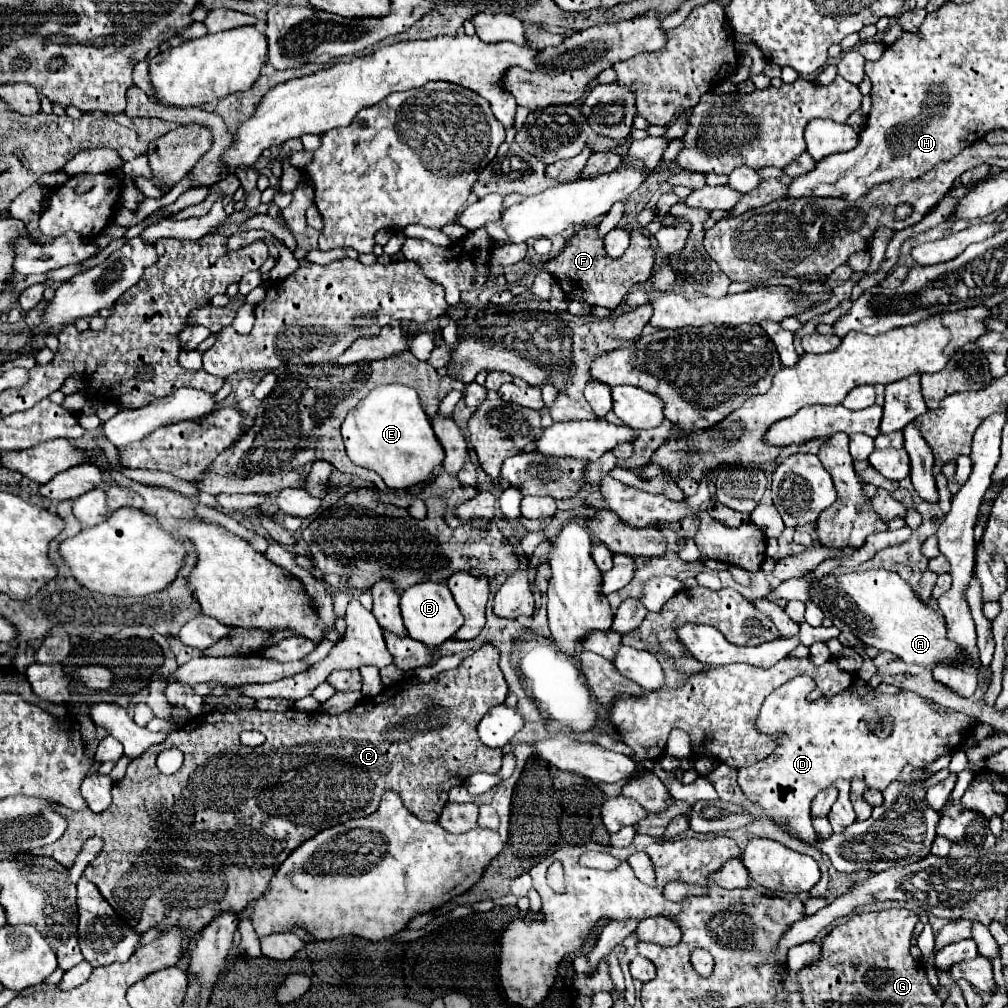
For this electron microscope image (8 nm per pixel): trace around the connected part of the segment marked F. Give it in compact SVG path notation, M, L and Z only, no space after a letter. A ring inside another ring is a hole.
M583 227L579 233L567 239L565 249L557 257L537 265L537 271L551 273L553 279L559 281L569 301L577 297L589 305L601 305L607 309L615 309L621 305L623 297L629 293L633 285L645 283L649 279L653 261L655 261L655 249L651 247L649 237L645 237L639 229L633 231L627 253L623 253L619 259L611 259L607 251L603 249L603 241L599 237L597 227Z

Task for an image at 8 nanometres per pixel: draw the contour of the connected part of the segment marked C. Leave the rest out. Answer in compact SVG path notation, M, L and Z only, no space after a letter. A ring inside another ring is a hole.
M483 645L479 647L473 655L465 657L459 667L455 669L449 669L449 671L441 671L437 673L431 681L427 683L415 683L411 679L401 679L399 683L391 685L391 687L385 687L379 695L375 697L363 697L353 709L345 711L345 713L339 713L339 715L329 715L329 713L321 713L321 711L313 711L313 713L301 713L301 711L283 711L283 713L275 713L275 711L259 711L259 709L247 709L247 711L209 711L201 717L193 717L191 721L187 721L187 725L181 725L179 729L171 731L167 741L159 743L159 745L151 745L143 757L137 761L133 761L129 767L127 767L127 773L125 777L115 783L115 789L113 789L113 803L111 807L97 815L97 813L91 813L91 809L83 809L83 811L69 811L65 807L59 807L59 811L67 817L69 821L69 827L67 831L63 833L63 837L59 841L55 841L53 845L49 847L41 847L41 849L35 849L31 853L35 855L49 855L49 857L55 857L63 867L73 867L75 863L75 857L77 853L81 851L81 845L85 843L87 837L93 837L93 835L99 835L103 837L105 841L105 849L99 853L99 857L95 861L91 861L85 869L85 877L89 881L93 881L101 895L105 897L105 901L119 913L119 917L131 927L135 929L137 933L145 933L149 927L157 927L161 933L167 933L169 929L181 929L185 933L183 937L183 951L187 949L187 943L191 937L195 937L205 925L209 925L209 921L221 913L221 911L233 911L233 913L239 913L241 909L245 909L249 903L253 903L255 899L263 897L267 891L269 891L269 881L273 879L275 871L279 869L279 865L291 855L291 851L301 845L301 841L307 841L309 837L321 833L323 829L329 829L329 827L335 827L339 823L345 823L349 819L355 819L355 817L367 817L371 813L377 811L379 803L381 803L381 797L385 791L395 791L399 793L403 805L419 819L423 821L437 821L445 803L447 803L447 793L451 787L459 787L465 783L467 777L471 777L473 773L477 771L485 771L485 773L497 773L501 769L501 759L503 759L503 751L501 749L491 749L487 745L483 745L483 741L479 739L477 735L477 725L479 721L483 719L483 715L493 709L495 705L501 705L507 697L507 681L499 669L499 651L493 647L493 645ZM245 729L259 729L267 739L261 747L245 747L241 741L239 741L239 735L245 731ZM165 749L179 749L185 759L183 759L183 767L173 773L173 775L163 775L157 767L155 767L155 757L165 751Z

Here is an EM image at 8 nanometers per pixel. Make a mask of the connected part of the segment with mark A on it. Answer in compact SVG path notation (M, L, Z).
M865 571L849 575L825 575L811 587L811 601L819 605L825 617L833 619L839 631L849 631L865 645L893 653L909 665L961 665L965 651L947 639L947 623L893 571Z

